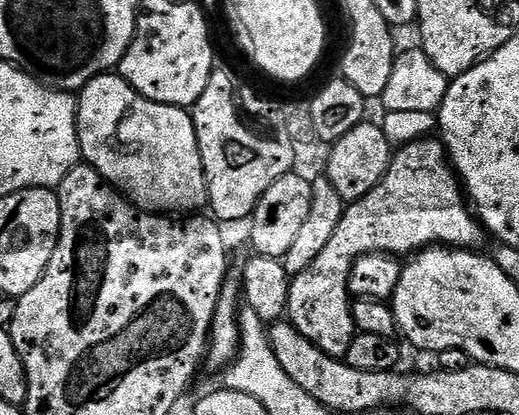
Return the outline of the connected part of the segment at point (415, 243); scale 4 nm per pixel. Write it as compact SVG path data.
M427 137L407 143L393 154L387 175L369 193L368 198L345 206L342 221L338 229L334 229L334 237L330 237L330 245L322 249L318 261L314 261L310 269L306 269L291 280L287 322L295 325L298 333L302 333L302 337L318 345L322 353L333 355L335 359L343 359L344 354L350 349L350 341L358 333L352 316L353 300L350 298L348 289L350 273L358 260L363 259L366 255L378 254L408 257L433 245L476 249L479 248L478 245L483 239L486 239L486 232L480 220L476 218L473 208L466 202L462 184L452 169L443 142L436 137Z

